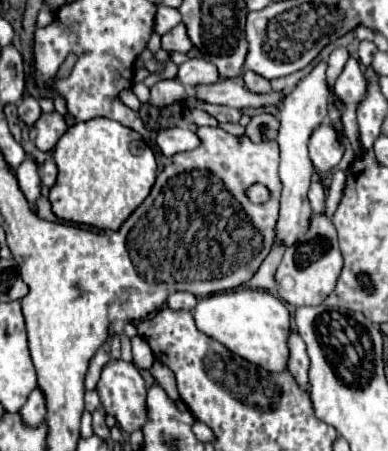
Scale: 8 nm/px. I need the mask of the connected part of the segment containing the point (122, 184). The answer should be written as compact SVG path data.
M108 118L76 122L54 148L58 180L50 188L52 212L68 222L118 230L144 202L156 180L156 160L142 136Z

